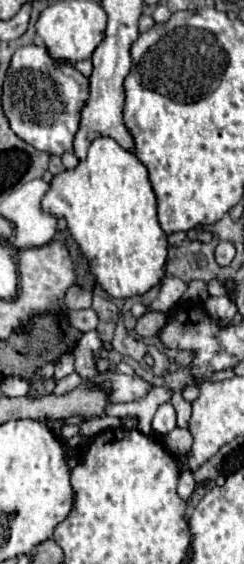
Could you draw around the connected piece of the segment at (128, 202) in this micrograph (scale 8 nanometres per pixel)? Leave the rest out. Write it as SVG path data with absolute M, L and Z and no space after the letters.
M96 138L88 148L86 158L78 160L74 170L56 174L40 206L54 218L66 220L68 232L80 246L82 254L88 258L92 274L112 298L130 298L144 294L162 280L164 264L168 258L168 240L156 218L156 196L148 178L148 168L112 138Z

